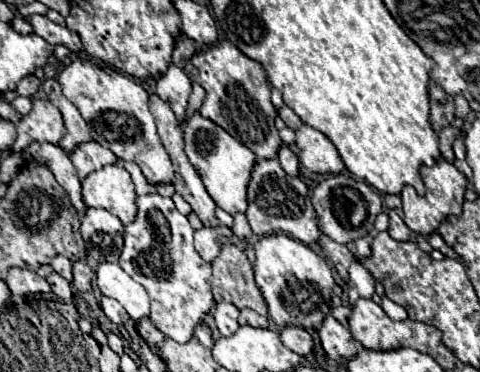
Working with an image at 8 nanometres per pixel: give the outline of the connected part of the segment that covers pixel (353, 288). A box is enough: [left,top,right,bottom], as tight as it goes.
[348,262,374,306]

